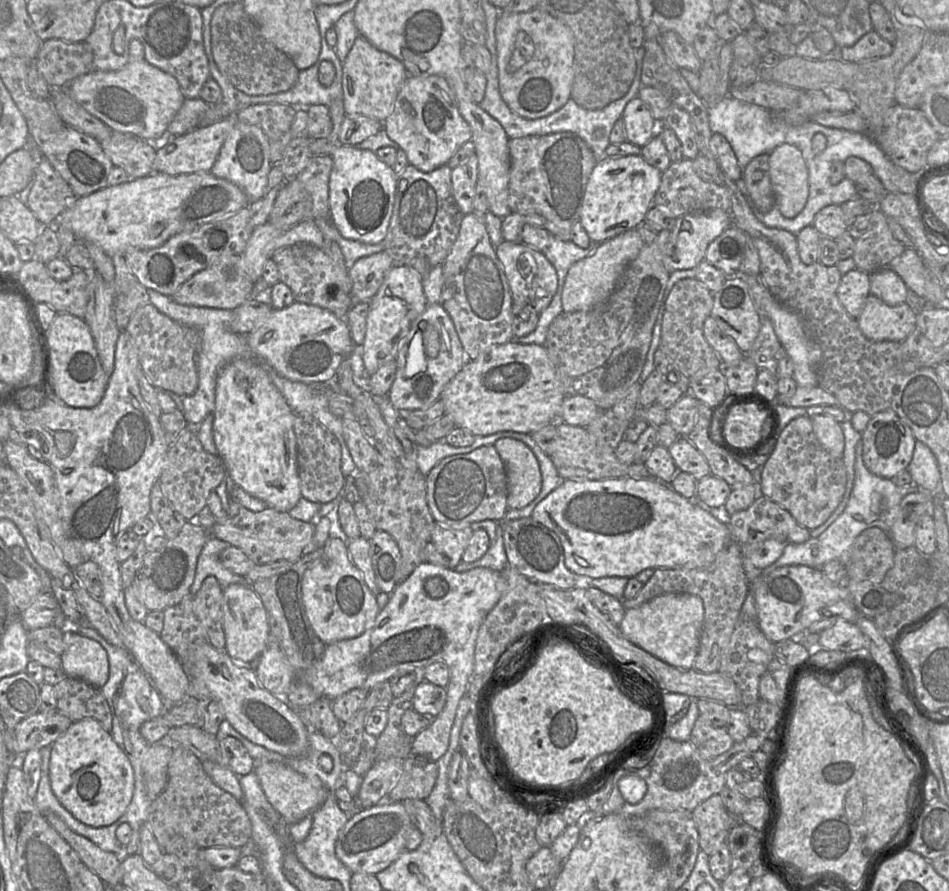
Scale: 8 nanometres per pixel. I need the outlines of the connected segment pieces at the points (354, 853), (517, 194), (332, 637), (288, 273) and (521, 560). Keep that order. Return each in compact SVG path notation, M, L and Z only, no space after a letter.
M401 801L360 807L340 830L335 845L337 858L352 872L376 875L405 851L411 819Z
M571 132L512 138L508 142L510 156L508 204L512 212L536 214L544 219L543 228L555 239L570 241L572 228L579 222L590 175L598 161L587 143Z
M330 537L323 549L319 563L304 573L301 593L314 633L325 645L330 645L361 635L373 623L381 607L363 574L351 562L347 540Z
M324 239L323 248L310 244L295 244L277 250L272 261L277 265L280 282L287 285L296 303L317 306L345 319L348 311L355 303L352 295L352 284L341 249L336 242Z
M531 517L504 521L503 543L510 567L527 579L560 590L569 590L575 586L576 574L565 565L563 547L558 535L543 524Z

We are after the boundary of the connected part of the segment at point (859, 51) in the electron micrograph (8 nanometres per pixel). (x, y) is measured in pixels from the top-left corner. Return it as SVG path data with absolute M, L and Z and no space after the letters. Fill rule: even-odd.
M874 30L862 36L854 45L839 49L843 61L861 62L888 56L893 45L882 39Z

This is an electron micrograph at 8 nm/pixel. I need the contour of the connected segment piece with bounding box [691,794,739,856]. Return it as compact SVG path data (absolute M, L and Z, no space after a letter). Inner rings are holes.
M719 794L698 804L691 813L699 835L700 850L709 856L722 844L727 844L731 826L739 821L739 817L728 813Z

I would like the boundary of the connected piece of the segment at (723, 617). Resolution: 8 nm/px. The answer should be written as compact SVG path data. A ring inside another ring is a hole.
M731 540L718 554L713 565L701 568L657 568L633 599L621 601L627 610L665 593L688 593L699 596L703 601L704 620L700 645L692 668L702 673L711 673L718 670L724 649L729 644L751 589L749 578L740 580L740 573L745 574L741 568L741 549Z

